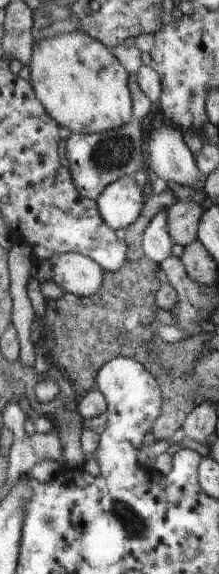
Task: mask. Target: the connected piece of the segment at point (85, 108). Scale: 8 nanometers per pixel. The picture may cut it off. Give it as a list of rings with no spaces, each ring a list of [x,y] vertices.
[[[82,30],[37,43],[31,64],[32,81],[40,100],[61,127],[66,126],[73,133],[96,134],[136,120],[131,74],[107,43]]]

